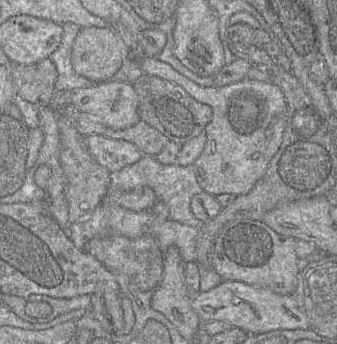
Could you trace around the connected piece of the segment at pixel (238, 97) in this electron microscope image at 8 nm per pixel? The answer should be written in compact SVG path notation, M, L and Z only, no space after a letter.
M142 57L139 66L144 74L175 83L196 101L211 107L212 120L204 129L206 144L193 164L203 192L215 197L220 194L248 194L264 175L282 143L287 106L281 89L271 81L250 78L221 87L203 87L158 58Z

